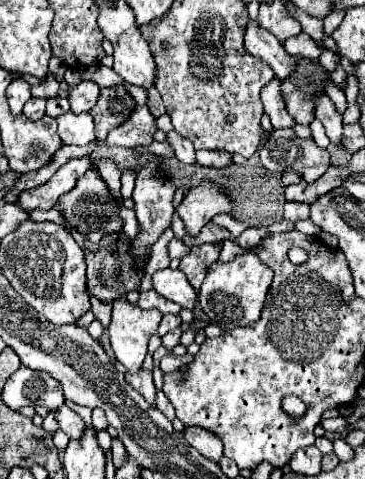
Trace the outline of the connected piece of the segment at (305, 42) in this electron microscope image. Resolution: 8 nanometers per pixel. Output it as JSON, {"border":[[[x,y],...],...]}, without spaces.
{"border":[[[301,32],[297,38],[291,38],[289,42],[285,42],[283,48],[285,48],[289,54],[303,56],[303,58],[311,58],[311,60],[319,58],[319,54],[321,54],[319,44],[317,44],[309,34],[305,34],[305,32]]]}

